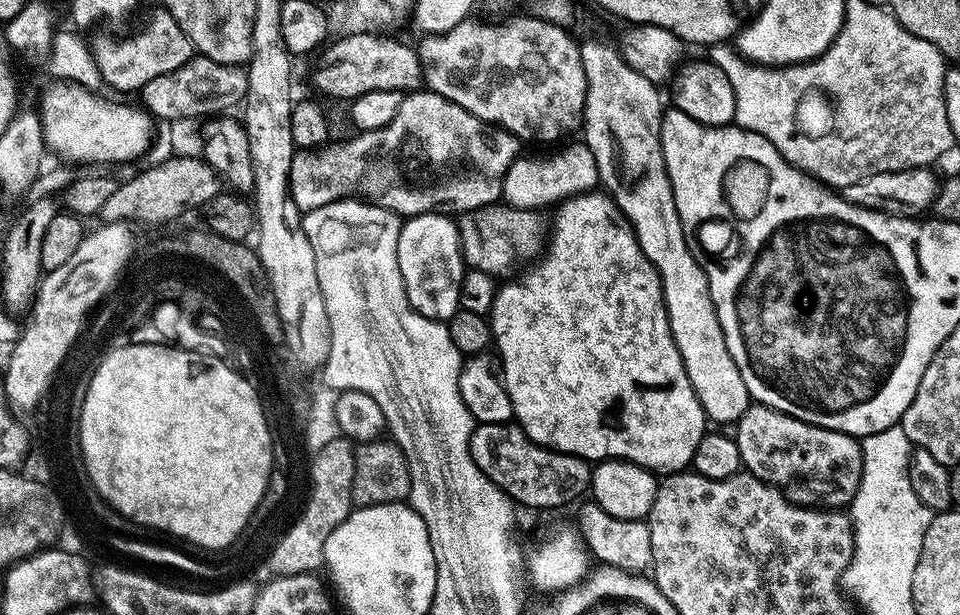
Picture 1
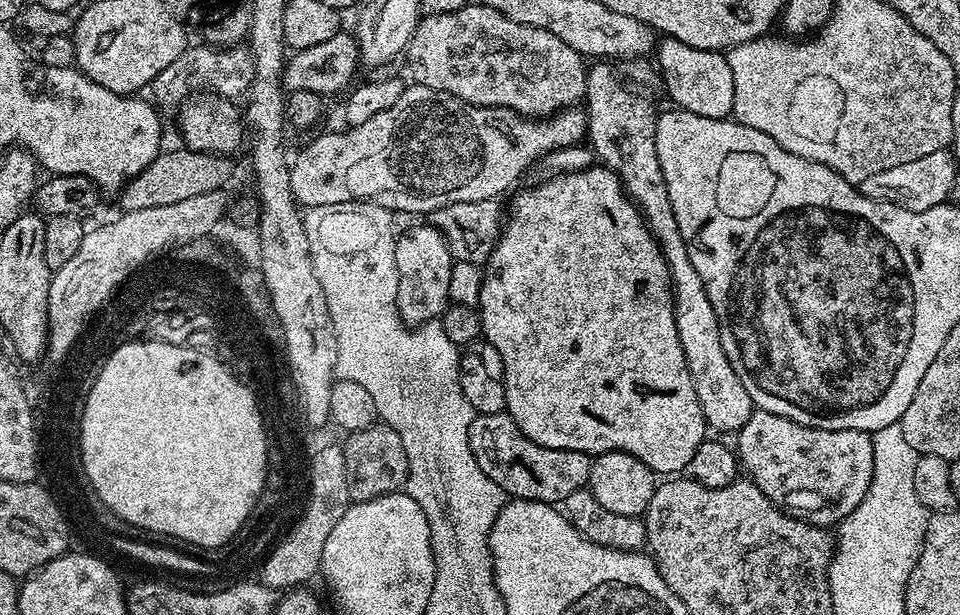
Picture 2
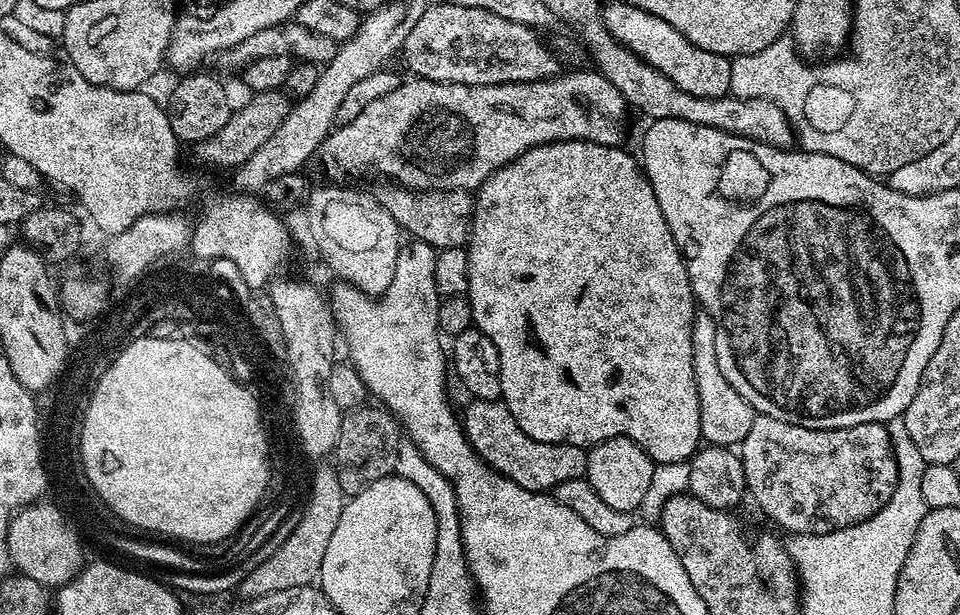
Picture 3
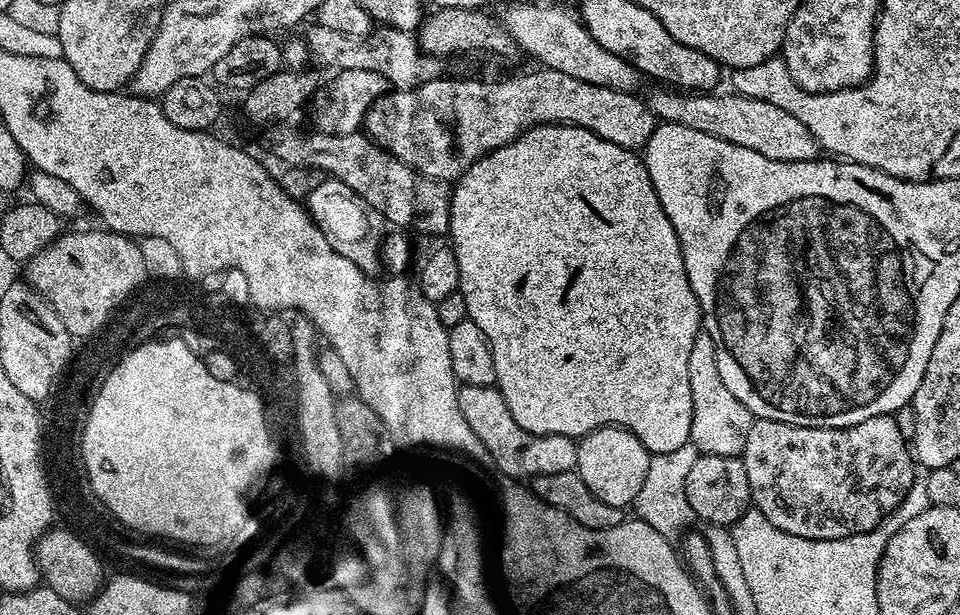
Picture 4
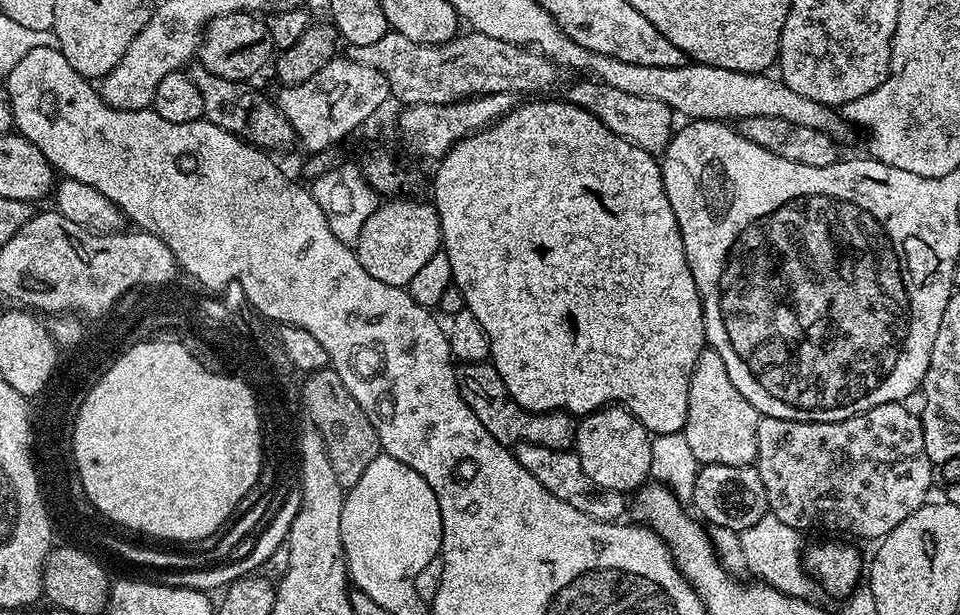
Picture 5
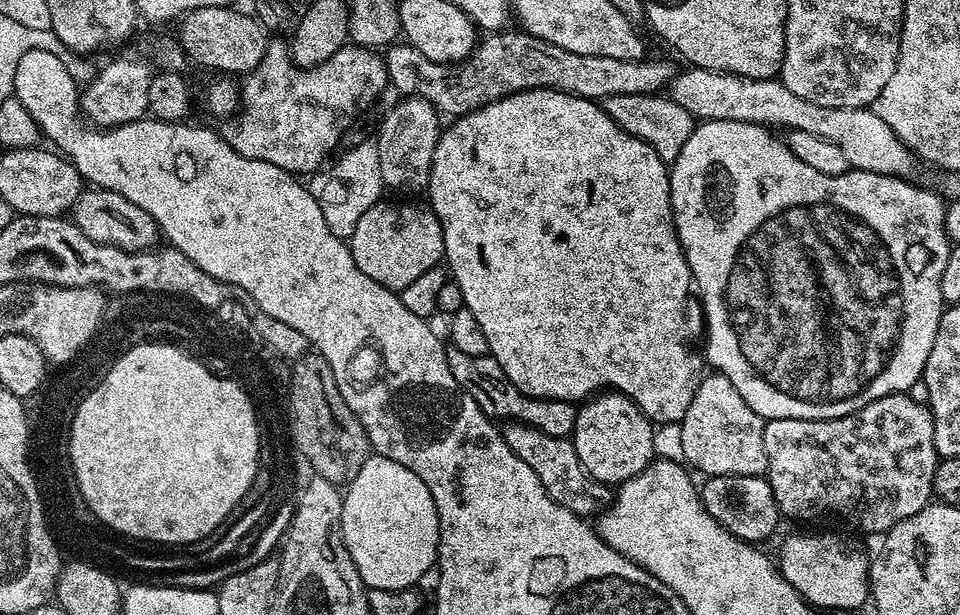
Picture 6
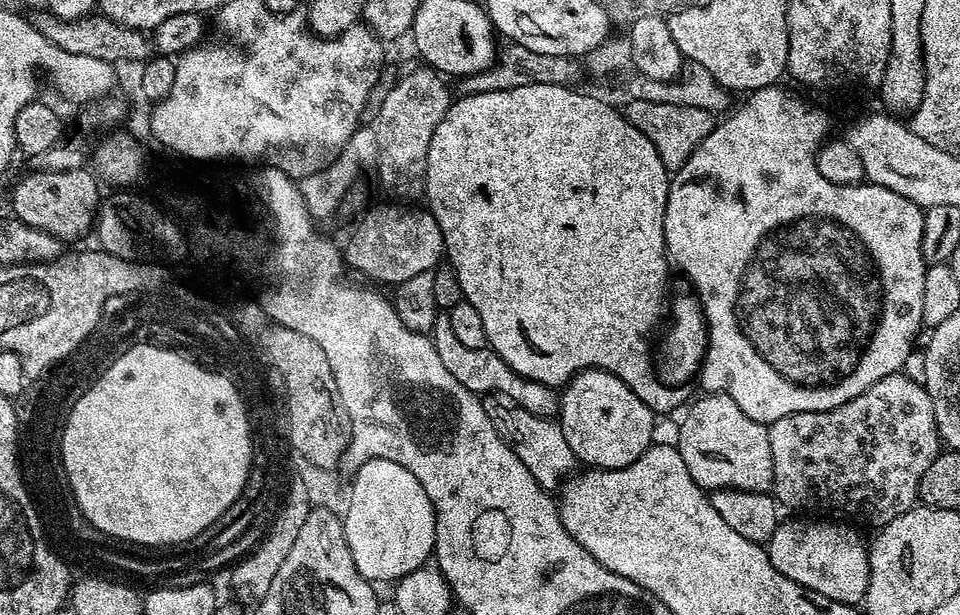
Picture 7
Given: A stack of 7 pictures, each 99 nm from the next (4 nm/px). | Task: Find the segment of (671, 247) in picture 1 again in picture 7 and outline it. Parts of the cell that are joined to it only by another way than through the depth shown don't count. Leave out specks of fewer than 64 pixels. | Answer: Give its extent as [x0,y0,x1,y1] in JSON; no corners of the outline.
[679,392,774,492]

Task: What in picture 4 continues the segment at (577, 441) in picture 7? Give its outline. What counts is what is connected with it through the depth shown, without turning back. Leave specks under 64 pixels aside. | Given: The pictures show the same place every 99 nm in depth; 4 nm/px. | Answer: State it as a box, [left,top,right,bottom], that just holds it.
[576,424,653,509]

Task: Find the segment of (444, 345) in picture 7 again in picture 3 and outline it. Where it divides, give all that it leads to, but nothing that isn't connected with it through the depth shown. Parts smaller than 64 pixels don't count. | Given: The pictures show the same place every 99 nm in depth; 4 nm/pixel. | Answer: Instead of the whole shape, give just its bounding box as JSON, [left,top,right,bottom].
[462,399,588,492]

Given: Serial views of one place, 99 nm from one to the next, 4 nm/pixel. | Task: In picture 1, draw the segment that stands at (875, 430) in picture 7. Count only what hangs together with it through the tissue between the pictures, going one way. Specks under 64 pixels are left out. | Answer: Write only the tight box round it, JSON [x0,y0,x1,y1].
[734,402,863,506]

